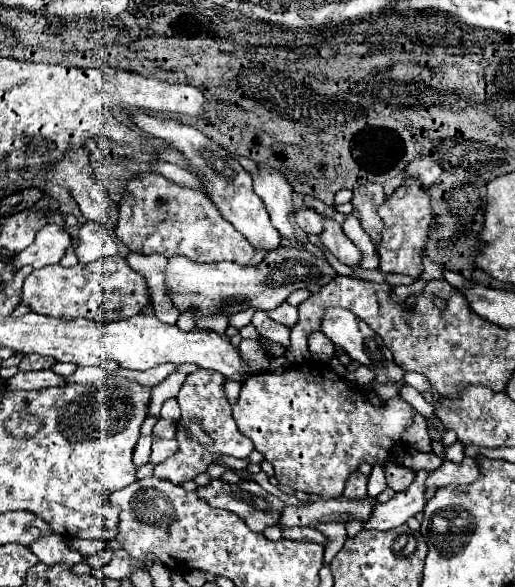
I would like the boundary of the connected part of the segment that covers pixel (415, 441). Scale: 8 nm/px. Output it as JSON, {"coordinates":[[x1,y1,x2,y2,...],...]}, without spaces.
{"coordinates":[[415,414,411,426,403,432,403,436,413,448,417,448,421,452,431,452,431,440,429,440,429,432,427,432,427,422,425,422,425,418,421,414]]}

